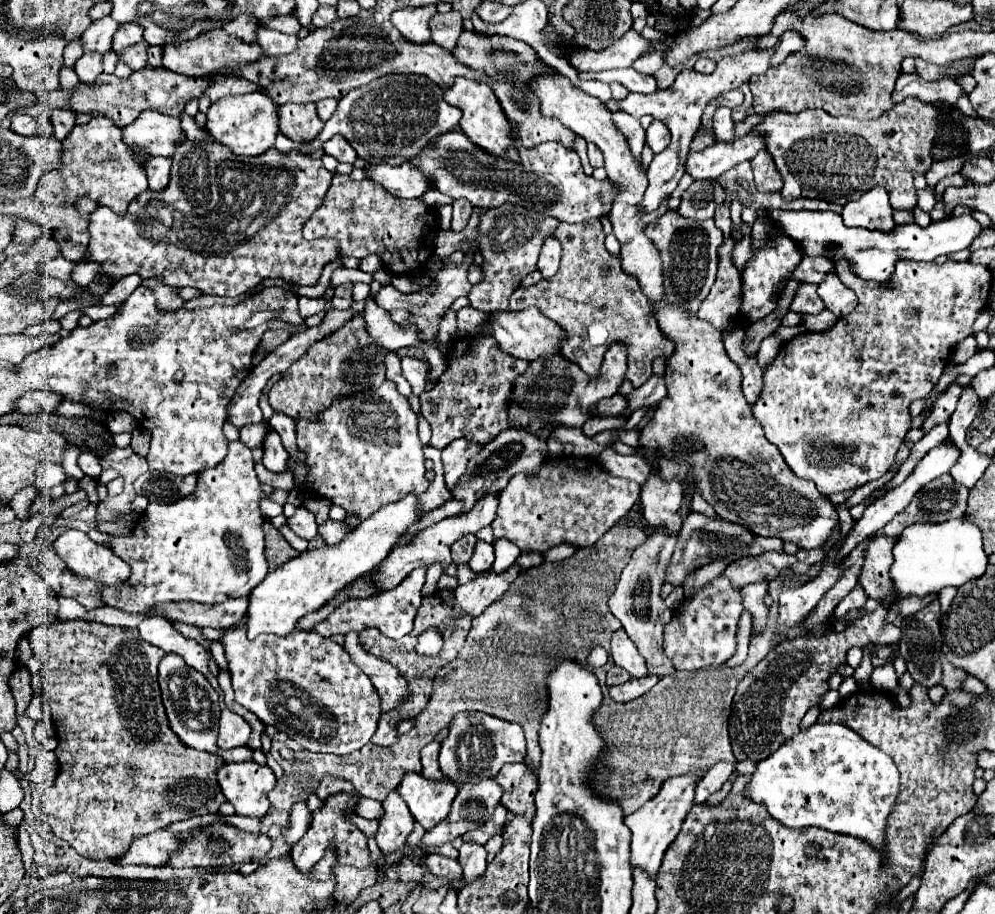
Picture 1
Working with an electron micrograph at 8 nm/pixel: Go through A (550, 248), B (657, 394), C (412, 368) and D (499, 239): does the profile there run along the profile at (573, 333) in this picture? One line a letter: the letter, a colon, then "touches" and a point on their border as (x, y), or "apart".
A: touches (559, 260)
B: touches (644, 381)
C: apart
D: touches (509, 297)

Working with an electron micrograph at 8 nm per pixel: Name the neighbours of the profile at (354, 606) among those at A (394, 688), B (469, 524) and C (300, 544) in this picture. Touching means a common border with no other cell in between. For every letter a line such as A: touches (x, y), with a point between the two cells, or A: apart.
A: touches (352, 630)
B: touches (403, 578)
C: apart

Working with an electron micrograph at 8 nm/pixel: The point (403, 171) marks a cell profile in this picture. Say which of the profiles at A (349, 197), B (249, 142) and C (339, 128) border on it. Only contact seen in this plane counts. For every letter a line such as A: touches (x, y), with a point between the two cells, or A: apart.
A: touches (390, 192)
B: apart
C: touches (388, 163)

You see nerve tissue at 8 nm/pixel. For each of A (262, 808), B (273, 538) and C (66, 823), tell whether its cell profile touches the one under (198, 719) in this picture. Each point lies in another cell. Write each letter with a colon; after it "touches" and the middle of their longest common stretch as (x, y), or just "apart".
A: touches (237, 762)
B: apart
C: touches (170, 723)

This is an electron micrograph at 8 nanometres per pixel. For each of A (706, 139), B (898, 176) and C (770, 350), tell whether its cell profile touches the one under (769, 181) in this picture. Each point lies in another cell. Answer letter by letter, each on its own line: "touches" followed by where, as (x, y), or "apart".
A: apart
B: touches (775, 166)
C: apart

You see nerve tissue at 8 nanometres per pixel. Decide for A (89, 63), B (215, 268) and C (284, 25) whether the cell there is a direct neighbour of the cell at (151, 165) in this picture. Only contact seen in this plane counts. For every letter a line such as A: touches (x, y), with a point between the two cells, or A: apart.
A: apart
B: touches (168, 181)
C: apart

